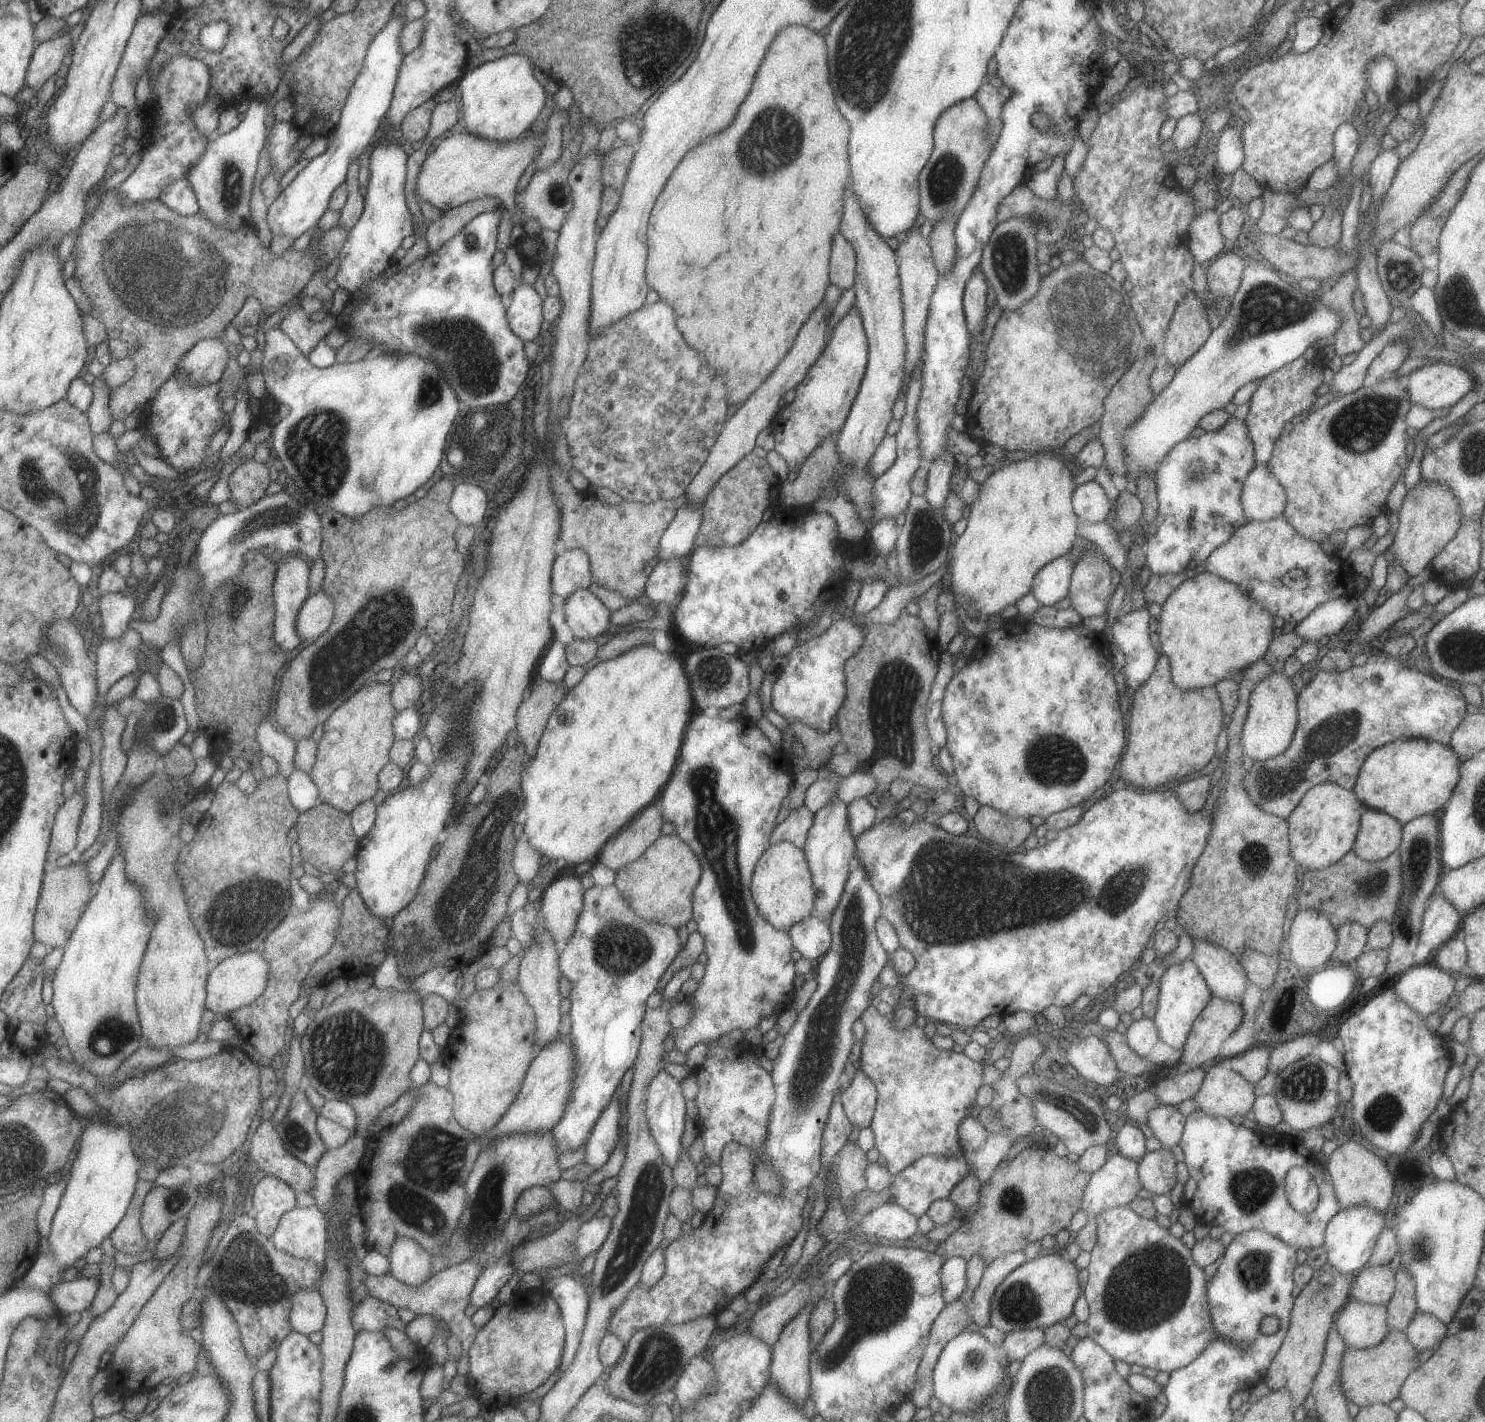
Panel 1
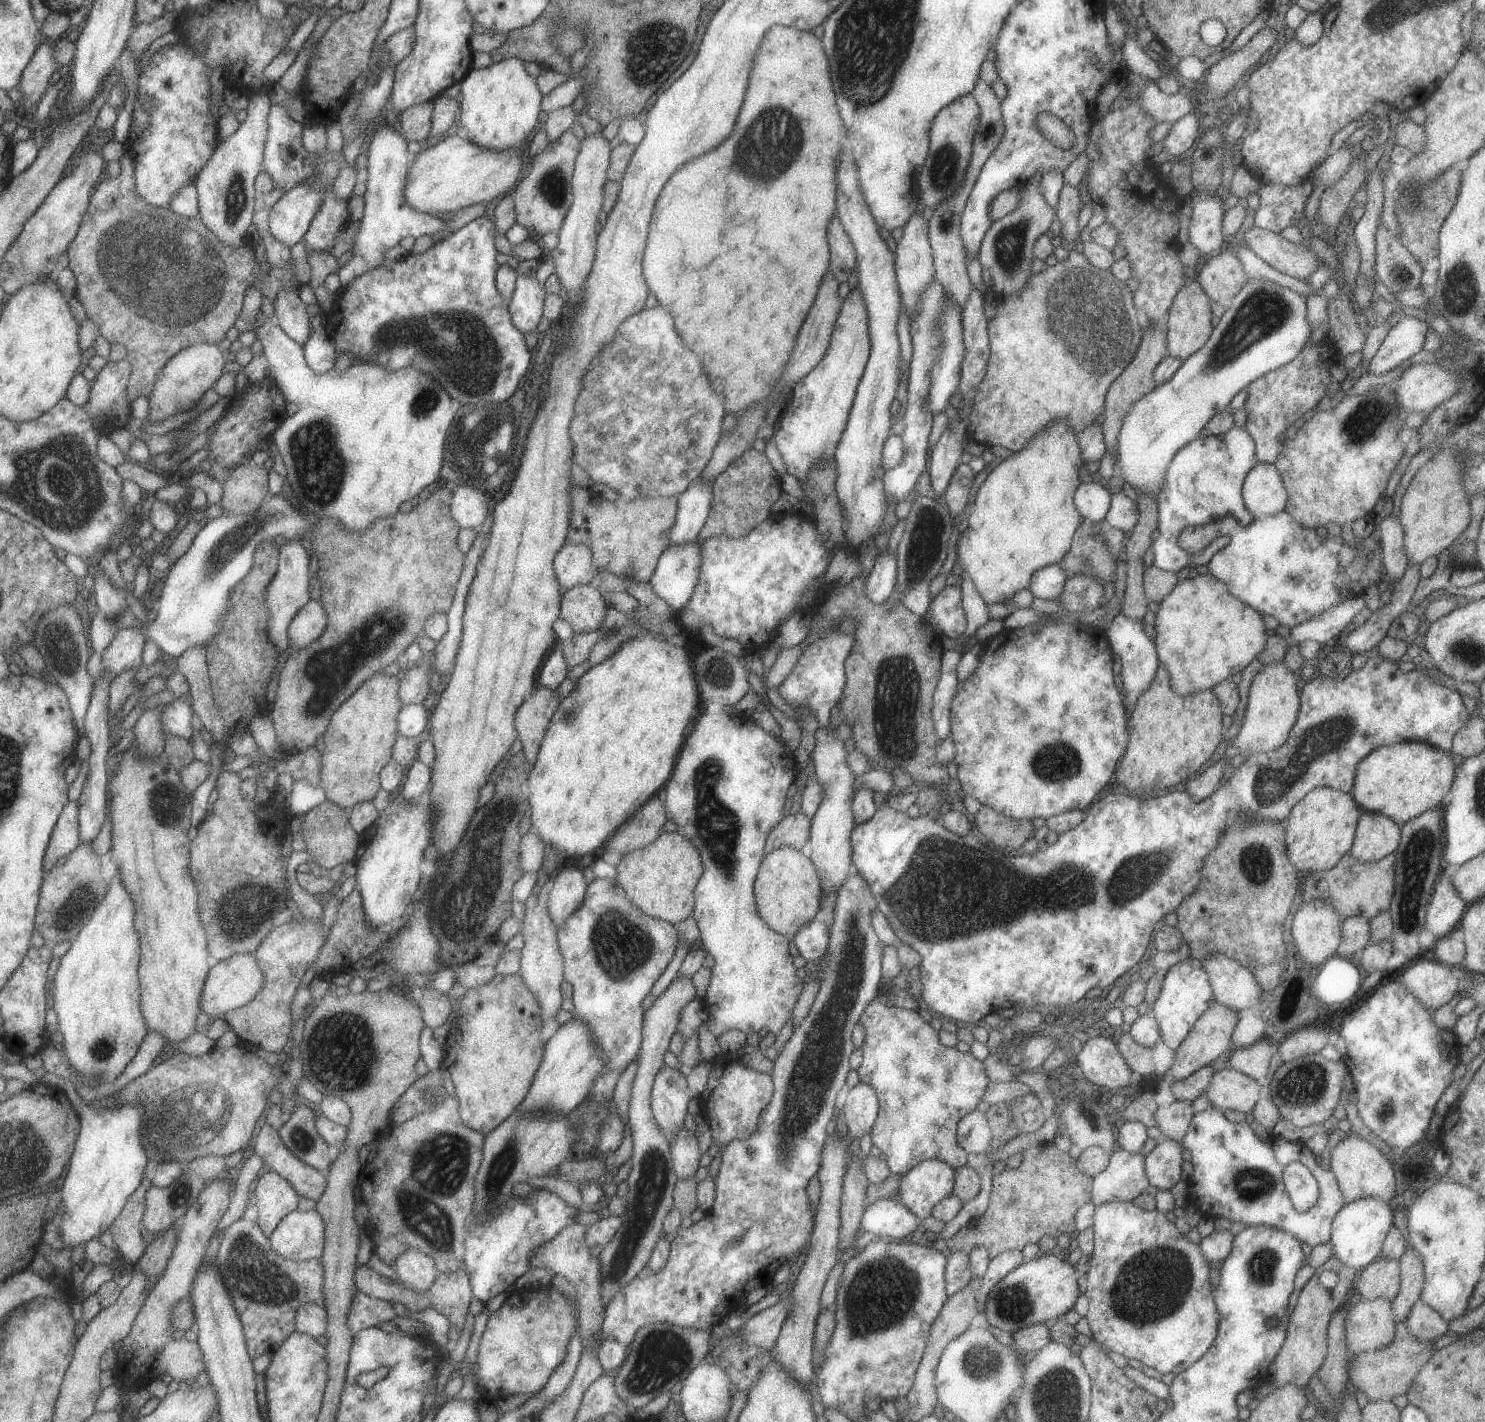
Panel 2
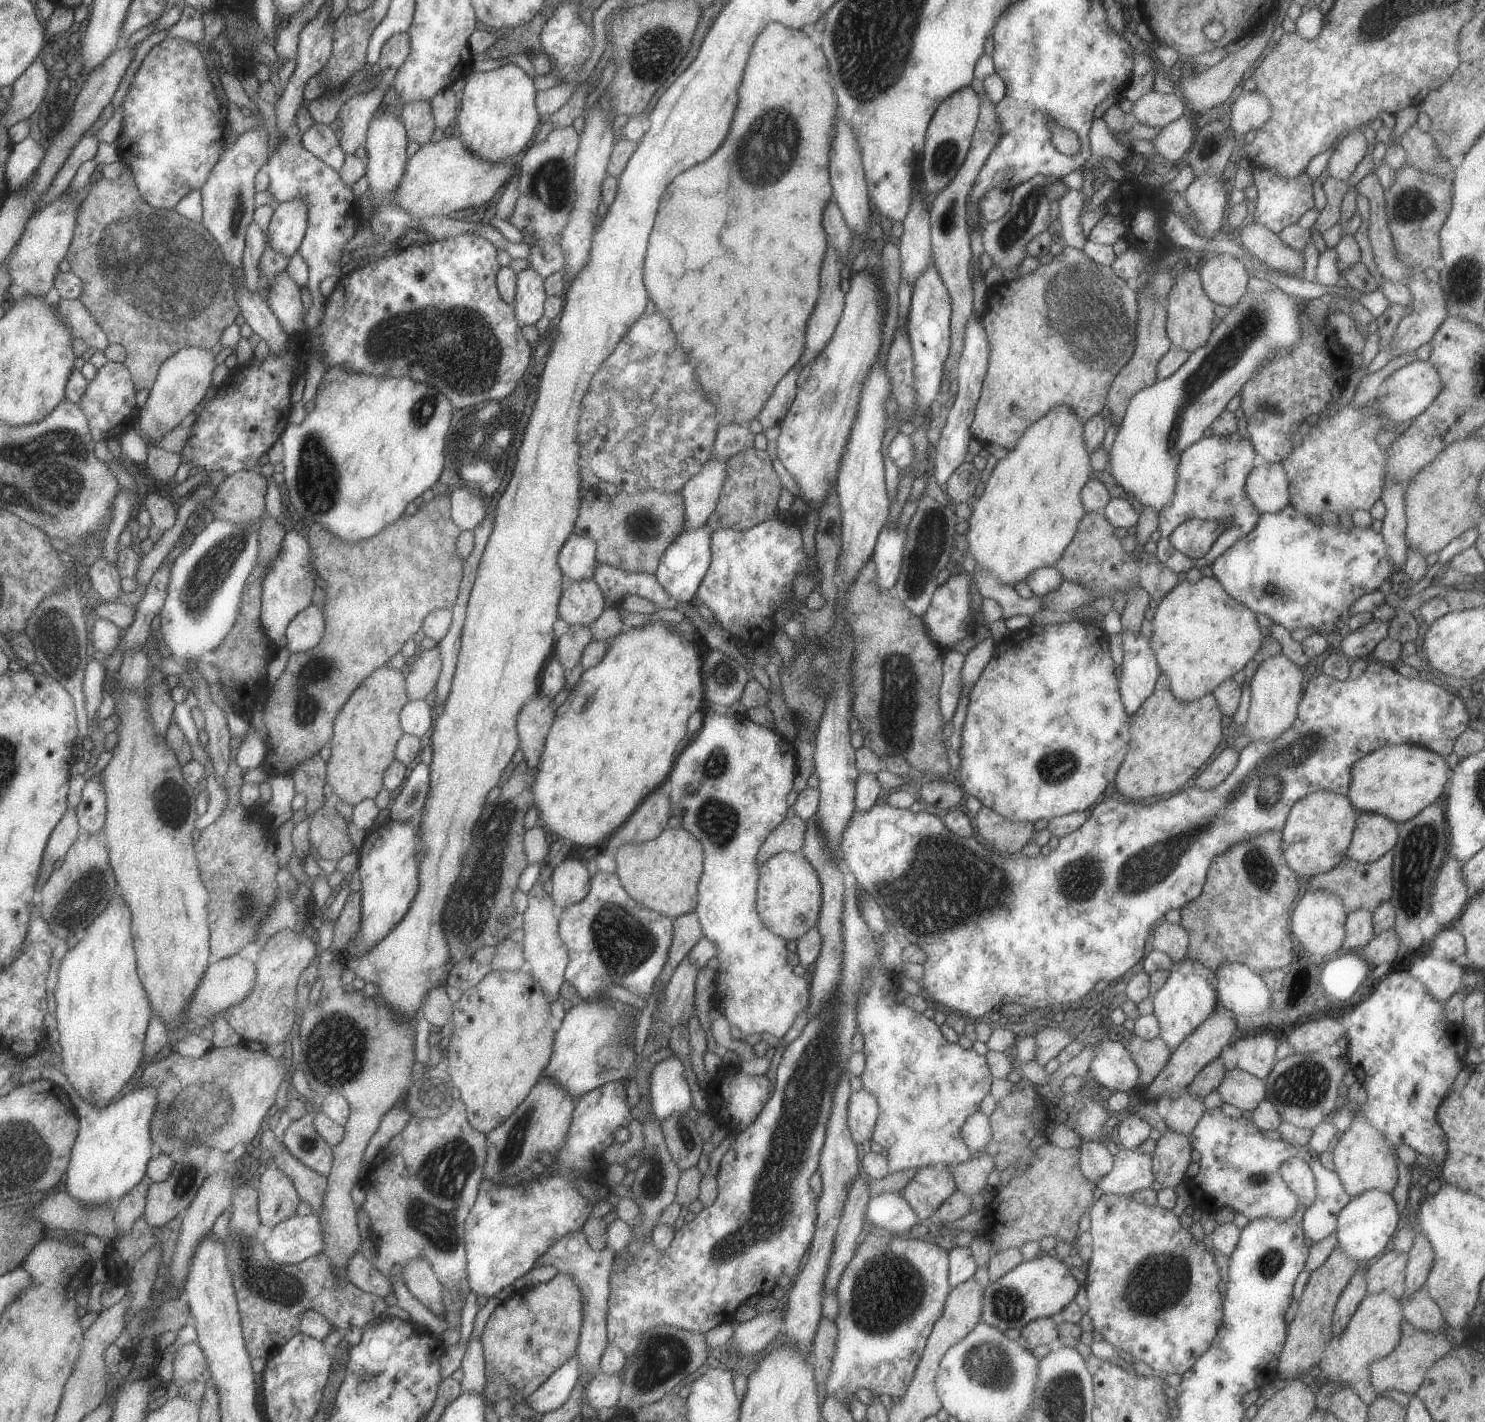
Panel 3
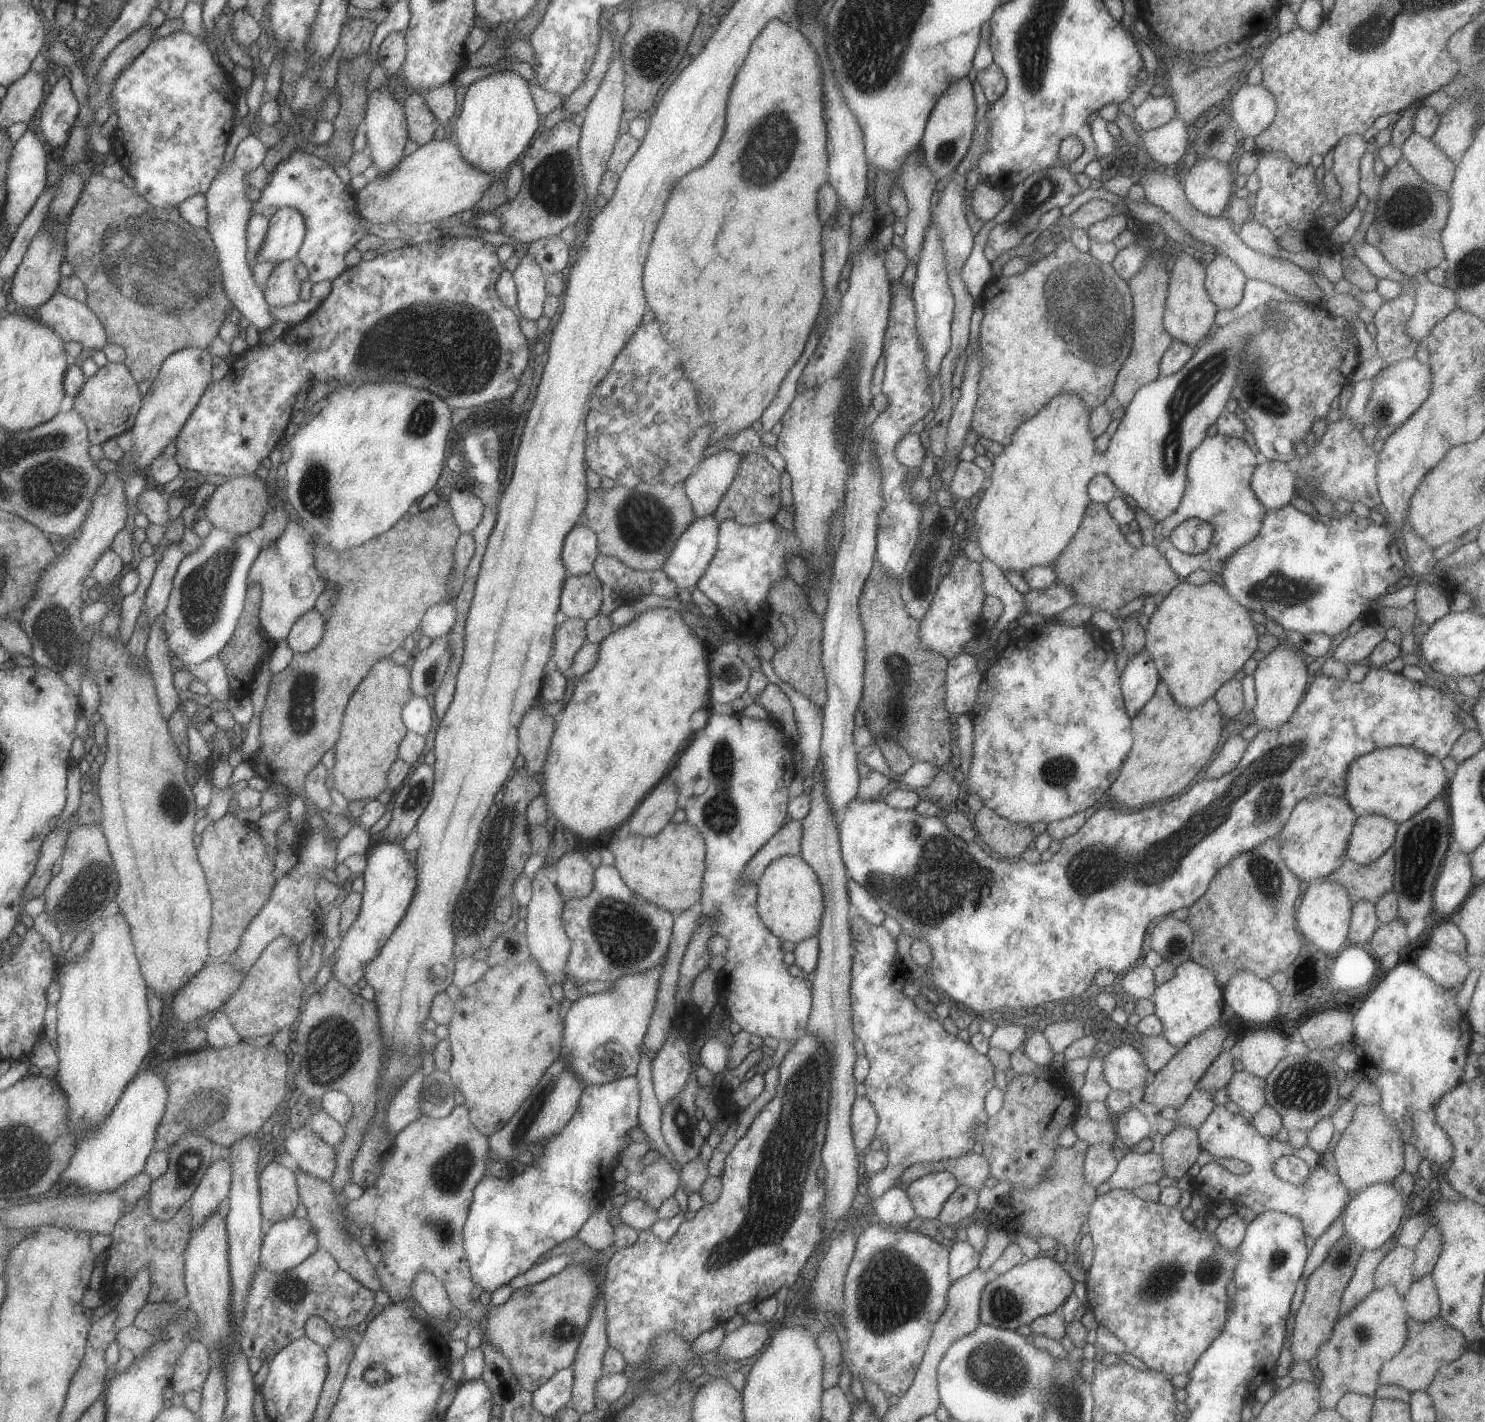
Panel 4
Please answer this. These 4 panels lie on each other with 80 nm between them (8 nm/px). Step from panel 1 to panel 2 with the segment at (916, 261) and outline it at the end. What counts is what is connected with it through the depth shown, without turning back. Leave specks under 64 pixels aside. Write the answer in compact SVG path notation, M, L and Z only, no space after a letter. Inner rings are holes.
M915 212L903 226L902 238L897 242L895 251L895 271L902 300L910 314L910 320L915 313L915 308L920 298L920 293L930 281L935 278L935 266L933 265L933 252L929 241L929 221L922 213Z

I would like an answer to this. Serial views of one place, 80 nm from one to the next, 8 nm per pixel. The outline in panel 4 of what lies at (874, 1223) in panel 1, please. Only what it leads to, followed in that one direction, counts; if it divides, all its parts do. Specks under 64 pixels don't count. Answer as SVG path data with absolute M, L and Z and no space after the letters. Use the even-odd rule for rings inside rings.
M900 1186L887 1190L872 1202L874 1219L894 1226L907 1226L915 1223L917 1214L907 1190Z

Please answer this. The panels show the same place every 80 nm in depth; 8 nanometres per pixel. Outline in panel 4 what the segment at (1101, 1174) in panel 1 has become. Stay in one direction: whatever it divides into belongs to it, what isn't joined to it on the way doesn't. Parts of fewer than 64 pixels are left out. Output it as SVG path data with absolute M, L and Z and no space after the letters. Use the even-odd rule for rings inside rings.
M1155 1149L1144 1154L1125 1151L1116 1172L1106 1184L1112 1189L1133 1191L1135 1188L1157 1183L1163 1176L1165 1176L1165 1168L1160 1150Z

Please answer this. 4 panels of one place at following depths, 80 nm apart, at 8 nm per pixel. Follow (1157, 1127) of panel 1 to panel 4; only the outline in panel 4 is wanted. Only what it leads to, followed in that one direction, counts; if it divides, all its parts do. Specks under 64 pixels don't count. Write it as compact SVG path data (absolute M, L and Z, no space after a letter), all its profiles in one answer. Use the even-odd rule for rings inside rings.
M1201 1088L1194 1089L1188 1100L1175 1110L1173 1119L1175 1122L1183 1121L1184 1125L1197 1129L1215 1109L1213 1095Z

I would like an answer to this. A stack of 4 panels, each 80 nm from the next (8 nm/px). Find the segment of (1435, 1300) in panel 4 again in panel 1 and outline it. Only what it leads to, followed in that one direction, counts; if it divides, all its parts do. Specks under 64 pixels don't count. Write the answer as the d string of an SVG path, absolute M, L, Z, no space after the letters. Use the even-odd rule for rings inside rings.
M1416 1311L1405 1332L1407 1339L1422 1352L1440 1344L1446 1337L1446 1325L1436 1315Z

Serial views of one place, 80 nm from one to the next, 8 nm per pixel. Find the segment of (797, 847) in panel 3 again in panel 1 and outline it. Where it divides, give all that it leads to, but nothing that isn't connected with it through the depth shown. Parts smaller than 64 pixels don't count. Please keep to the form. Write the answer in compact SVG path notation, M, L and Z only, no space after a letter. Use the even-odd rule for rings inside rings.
M806 806L790 810L788 817L773 828L769 843L775 845L790 841L801 849L805 846L810 827L814 824L814 815Z

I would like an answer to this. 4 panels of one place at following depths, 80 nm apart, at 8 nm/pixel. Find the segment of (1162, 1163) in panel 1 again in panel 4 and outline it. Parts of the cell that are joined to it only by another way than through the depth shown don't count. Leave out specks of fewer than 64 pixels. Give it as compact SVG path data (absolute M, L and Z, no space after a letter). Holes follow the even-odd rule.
M1186 1125L1177 1126L1164 1137L1159 1150L1163 1158L1165 1176L1180 1179L1197 1162L1202 1150L1197 1129Z

